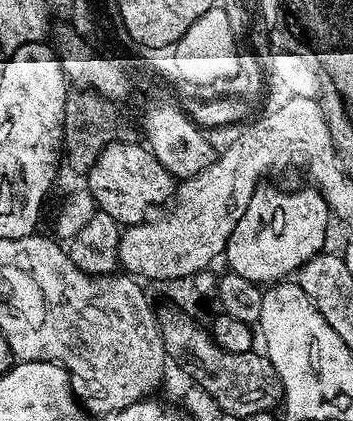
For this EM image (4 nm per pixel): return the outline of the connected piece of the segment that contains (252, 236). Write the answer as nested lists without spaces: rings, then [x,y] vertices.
[[[266,184],[256,188],[253,198],[249,198],[249,206],[245,206],[245,214],[241,214],[241,222],[237,222],[237,230],[233,230],[225,253],[230,271],[260,286],[286,281],[290,272],[298,273],[302,264],[324,251],[323,243],[329,240],[329,221],[333,216],[325,198],[314,186],[282,192]]]

